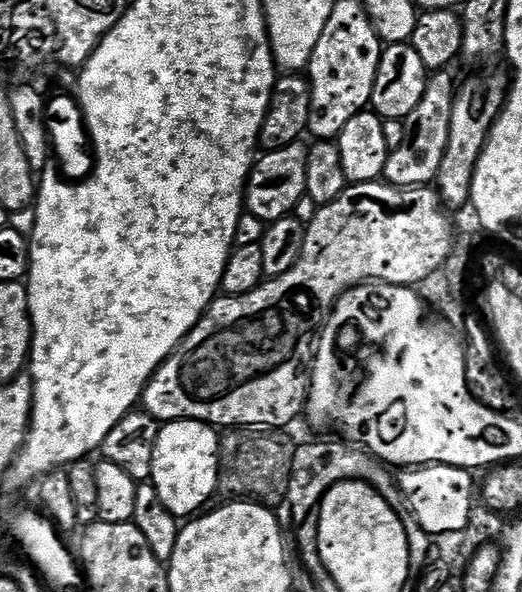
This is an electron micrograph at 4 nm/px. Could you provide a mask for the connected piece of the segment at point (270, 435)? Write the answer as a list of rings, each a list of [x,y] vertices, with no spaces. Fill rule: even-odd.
[[[241,426],[225,431],[220,441],[219,495],[232,502],[263,504],[279,509],[287,501],[290,486],[290,466],[294,466],[297,441],[288,437],[283,428]]]

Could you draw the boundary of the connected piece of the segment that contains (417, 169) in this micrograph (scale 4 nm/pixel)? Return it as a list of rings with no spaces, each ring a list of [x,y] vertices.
[[[436,70],[428,77],[426,94],[422,102],[403,120],[404,137],[398,150],[389,152],[383,179],[395,188],[423,188],[431,185],[442,166],[446,142],[450,140],[450,114],[456,101],[457,81],[452,81],[451,71]]]

